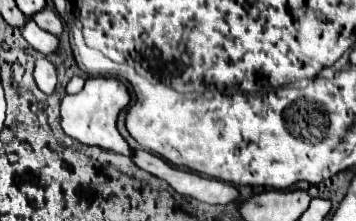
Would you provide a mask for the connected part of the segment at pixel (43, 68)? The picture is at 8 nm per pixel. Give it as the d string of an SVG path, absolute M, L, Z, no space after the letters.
M40 56L40 58L36 60L34 80L36 80L36 84L38 84L38 88L40 88L42 92L50 94L50 92L54 90L54 86L56 86L56 68L54 68L54 64L52 64L48 58Z

